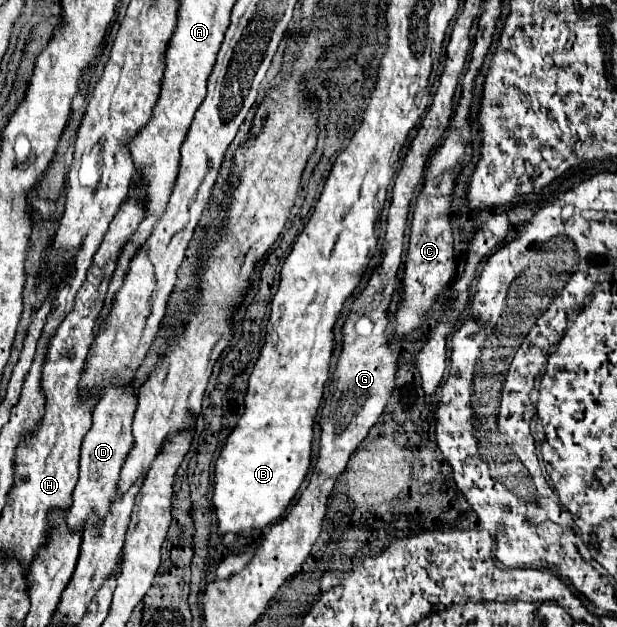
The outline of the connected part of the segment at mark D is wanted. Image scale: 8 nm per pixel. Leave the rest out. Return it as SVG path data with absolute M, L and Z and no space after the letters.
M107 387L99 399L99 403L93 409L93 425L83 437L81 443L81 459L79 459L79 481L73 491L73 503L67 513L67 527L71 533L83 531L89 517L97 515L97 521L105 517L109 511L109 505L113 503L115 487L119 481L119 471L127 459L127 453L133 445L133 435L131 435L131 421L135 413L137 397L131 391L131 387Z

